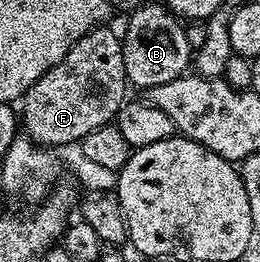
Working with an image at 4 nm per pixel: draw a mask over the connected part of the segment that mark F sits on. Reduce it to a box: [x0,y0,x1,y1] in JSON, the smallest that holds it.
[19,25,127,149]

